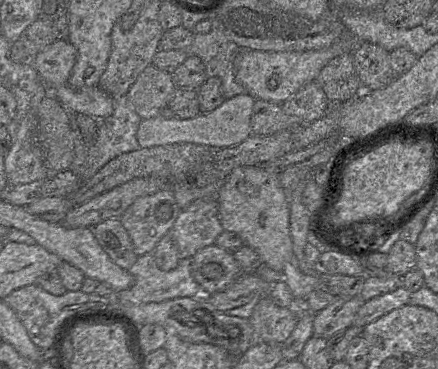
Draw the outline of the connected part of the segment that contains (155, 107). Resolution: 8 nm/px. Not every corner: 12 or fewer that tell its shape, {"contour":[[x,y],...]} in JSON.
{"contour":[[150,65],[127,97],[142,120],[168,106],[171,74]]}

